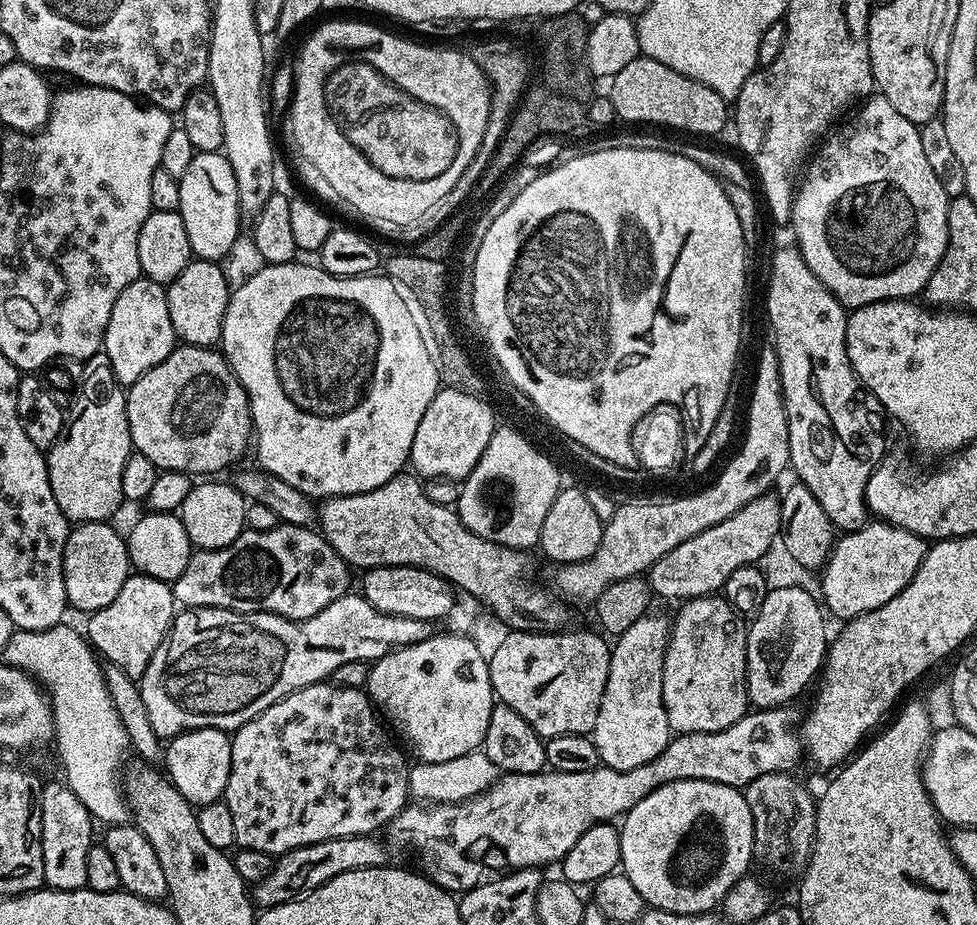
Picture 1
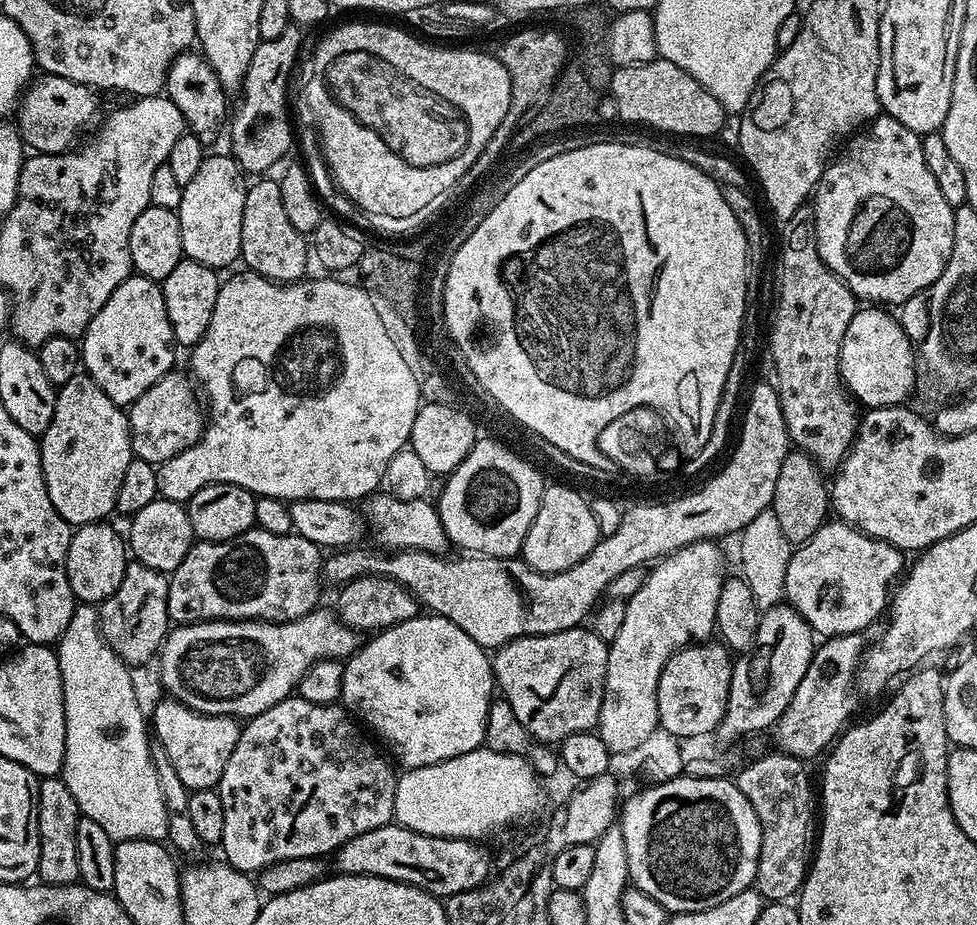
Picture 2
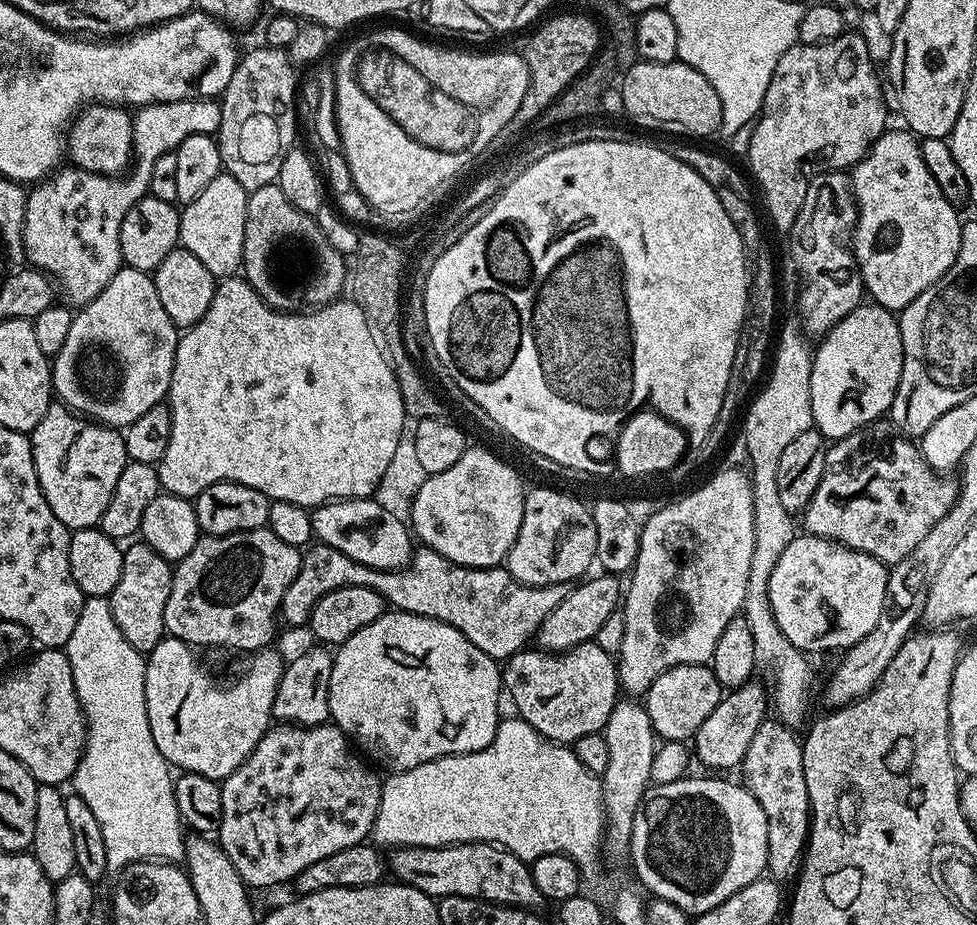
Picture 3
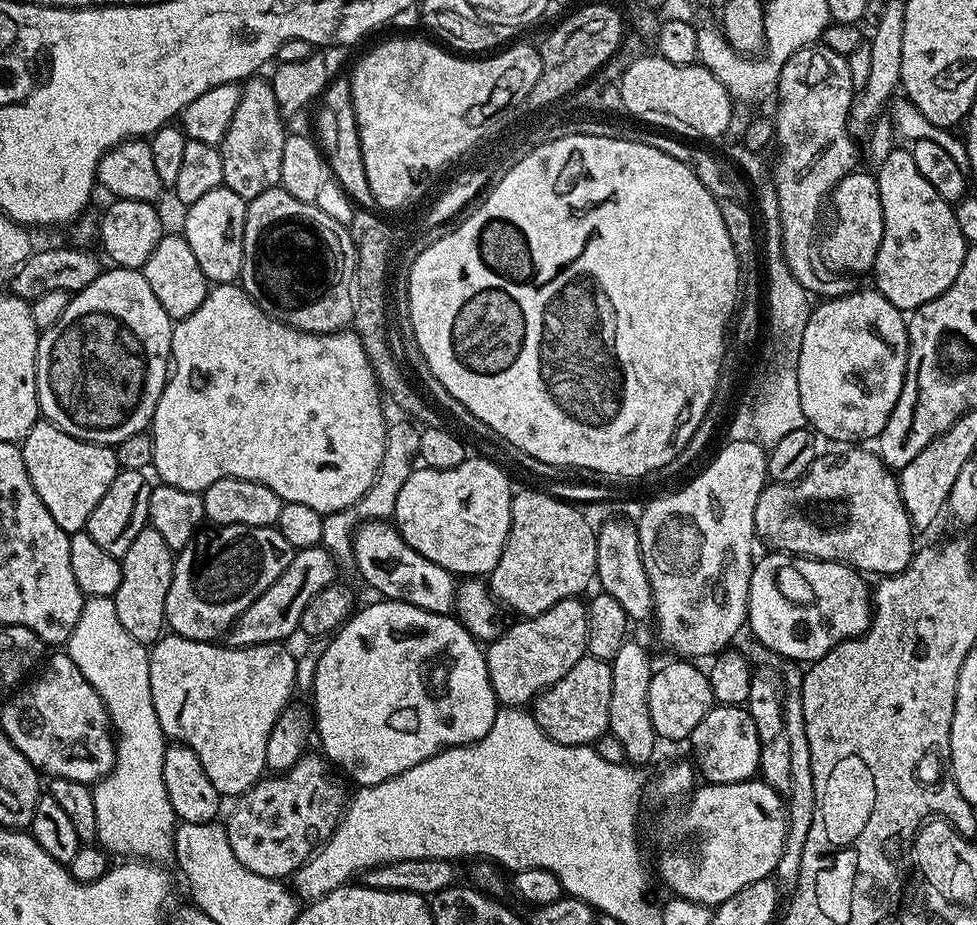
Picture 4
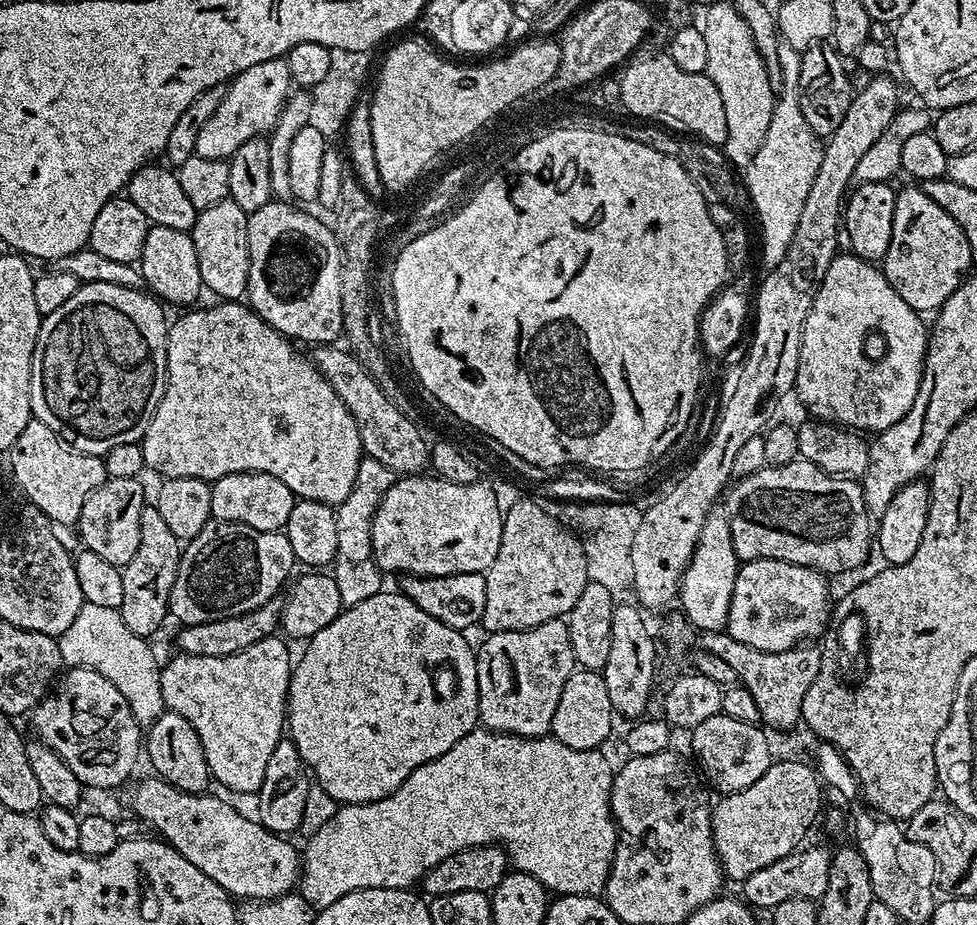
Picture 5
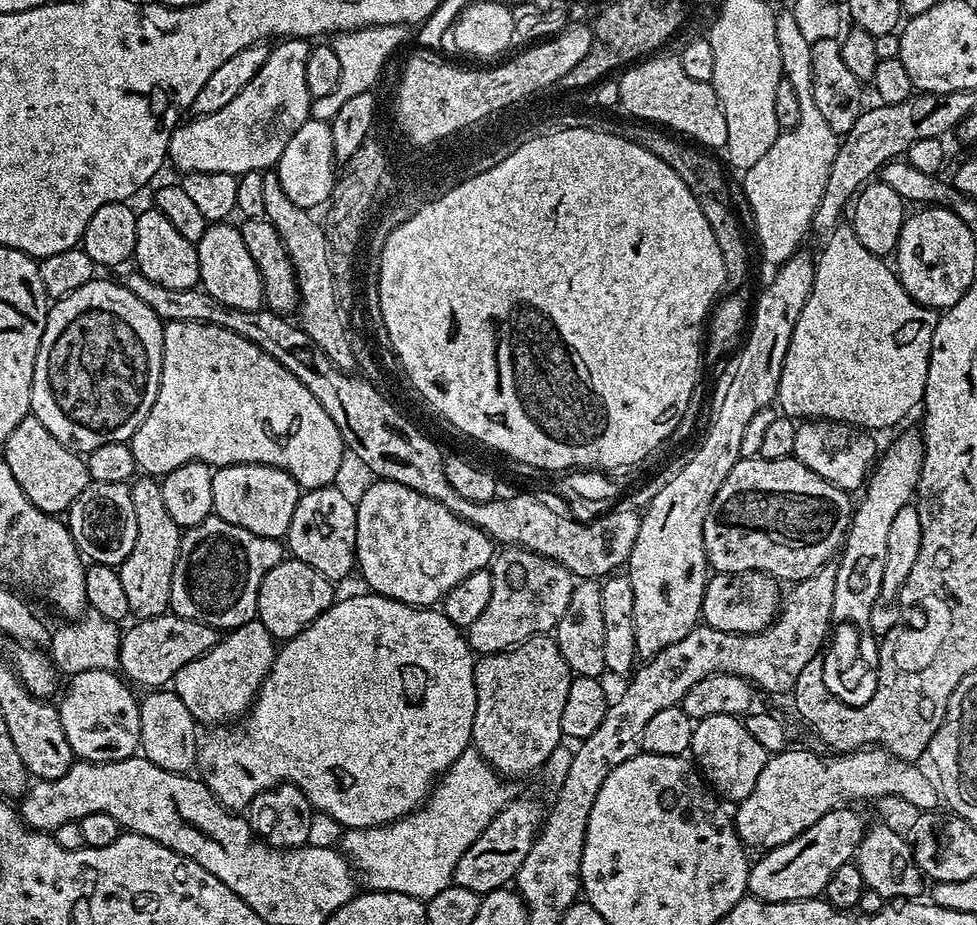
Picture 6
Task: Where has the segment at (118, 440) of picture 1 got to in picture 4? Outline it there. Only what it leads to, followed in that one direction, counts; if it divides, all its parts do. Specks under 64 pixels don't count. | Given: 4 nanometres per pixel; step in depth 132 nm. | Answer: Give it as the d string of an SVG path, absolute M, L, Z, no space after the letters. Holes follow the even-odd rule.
M41 418L24 435L22 451L26 474L30 474L30 482L34 490L38 490L38 498L42 498L42 506L50 510L50 518L69 534L85 531L94 506L102 502L102 494L110 490L110 482L114 482L116 473L121 471L115 447L79 440Z

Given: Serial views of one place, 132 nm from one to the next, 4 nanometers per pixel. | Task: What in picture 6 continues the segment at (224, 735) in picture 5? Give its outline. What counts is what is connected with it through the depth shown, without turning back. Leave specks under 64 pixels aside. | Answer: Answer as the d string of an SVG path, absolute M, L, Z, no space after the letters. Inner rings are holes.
M251 620L225 631L212 649L202 654L202 658L186 662L186 666L175 674L174 690L178 698L186 702L186 710L190 710L201 725L224 726L239 721L255 704L262 682L270 674L272 663L276 660L277 651L278 644L270 630L266 630L260 620Z

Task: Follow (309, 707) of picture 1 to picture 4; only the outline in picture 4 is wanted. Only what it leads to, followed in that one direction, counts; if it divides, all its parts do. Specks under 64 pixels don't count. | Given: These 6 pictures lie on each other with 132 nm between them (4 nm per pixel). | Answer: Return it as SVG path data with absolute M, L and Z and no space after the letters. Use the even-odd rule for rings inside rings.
M305 754L289 772L261 778L235 801L236 809L226 820L234 858L238 858L246 870L262 874L262 878L284 880L291 877L340 825L346 807L343 783L345 781L320 754Z

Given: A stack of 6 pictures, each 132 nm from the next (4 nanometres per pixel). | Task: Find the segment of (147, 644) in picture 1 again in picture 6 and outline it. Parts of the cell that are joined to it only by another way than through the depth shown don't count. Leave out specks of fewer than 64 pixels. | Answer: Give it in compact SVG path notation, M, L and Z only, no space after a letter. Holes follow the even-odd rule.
M140 474L131 481L130 498L134 501L134 519L138 522L138 538L134 538L134 550L130 558L118 565L122 586L130 602L133 617L149 620L165 615L172 602L172 579L178 562L178 550L182 529L170 518L166 502L162 499L160 480L155 476Z

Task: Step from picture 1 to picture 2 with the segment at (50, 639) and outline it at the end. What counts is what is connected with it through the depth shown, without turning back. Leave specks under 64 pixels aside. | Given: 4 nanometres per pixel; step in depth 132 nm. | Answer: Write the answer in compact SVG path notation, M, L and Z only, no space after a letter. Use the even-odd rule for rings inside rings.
M77 603L76 612L70 618L70 626L66 626L63 636L55 645L58 666L62 670L62 682L64 683L64 709L66 710L66 750L64 751L64 767L62 779L66 790L74 794L74 802L80 807L81 816L90 818L110 834L114 842L121 840L158 840L163 841L167 837L167 810L163 801L162 787L158 782L158 773L151 758L150 728L146 723L146 712L140 709L140 700L136 697L136 684L132 681L133 669L122 662L114 650L104 641L100 632L100 614L91 604Z

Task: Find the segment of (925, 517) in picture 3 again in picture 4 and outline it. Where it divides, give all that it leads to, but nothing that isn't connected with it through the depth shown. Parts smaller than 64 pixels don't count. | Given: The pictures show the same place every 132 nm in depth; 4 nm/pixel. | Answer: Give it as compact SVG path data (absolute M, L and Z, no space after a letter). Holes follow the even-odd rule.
M852 446L849 452L844 452L835 460L832 456L817 455L816 460L808 467L808 473L797 480L795 484L777 484L769 483L758 498L758 506L754 510L754 522L756 523L756 535L762 541L765 540L769 544L769 549L786 552L793 556L807 556L809 560L833 560L839 564L847 564L849 568L855 568L861 574L869 574L868 572L877 572L877 577L897 576L898 573L907 570L912 562L914 555L914 547L912 548L912 535L914 529L906 506L902 502L902 494L900 493L900 481L897 473L889 468L875 451L867 452L867 447Z

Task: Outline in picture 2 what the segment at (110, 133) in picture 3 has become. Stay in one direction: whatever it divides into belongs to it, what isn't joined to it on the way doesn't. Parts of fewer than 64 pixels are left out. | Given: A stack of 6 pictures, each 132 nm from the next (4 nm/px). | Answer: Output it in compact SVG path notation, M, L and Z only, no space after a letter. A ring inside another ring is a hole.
M47 74L37 75L25 88L24 95L20 97L14 113L14 124L19 131L20 139L24 141L25 149L36 154L72 151L85 135L83 132L88 127L91 129L101 119L100 100L96 96L99 95L88 85L79 84L70 78Z

